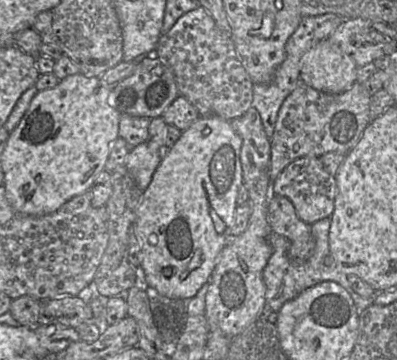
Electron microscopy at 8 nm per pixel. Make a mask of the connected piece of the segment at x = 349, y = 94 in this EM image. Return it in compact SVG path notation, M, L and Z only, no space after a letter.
M301 79L282 103L273 136L269 176L274 181L288 164L305 156L320 157L328 152L347 154L358 143L371 122L370 99L362 86L355 82L347 91L329 94L311 88Z

